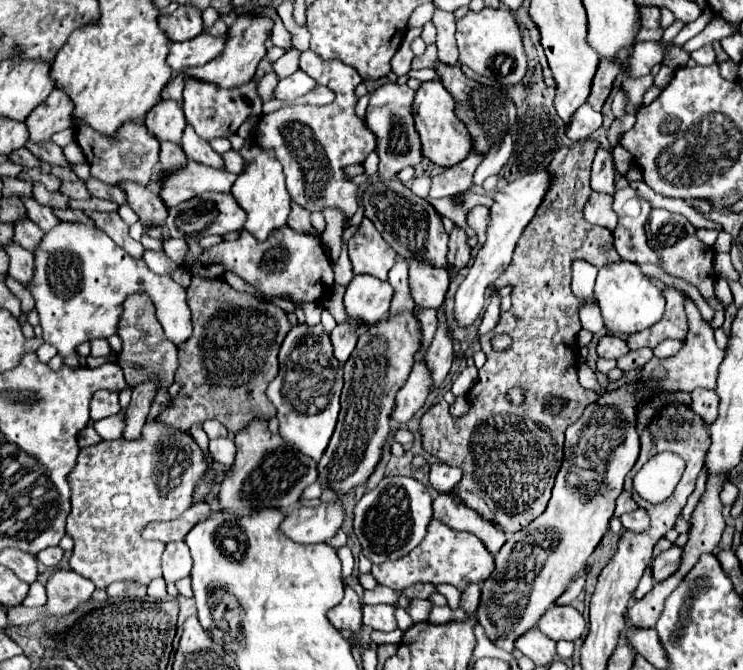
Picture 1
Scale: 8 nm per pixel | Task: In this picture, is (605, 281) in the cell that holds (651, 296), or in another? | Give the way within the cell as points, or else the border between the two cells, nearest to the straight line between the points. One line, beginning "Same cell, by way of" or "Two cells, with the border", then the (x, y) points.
Same cell, by way of (651, 294), (638, 290), (618, 278)

